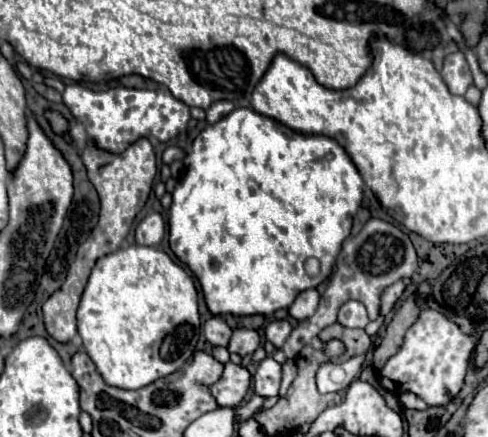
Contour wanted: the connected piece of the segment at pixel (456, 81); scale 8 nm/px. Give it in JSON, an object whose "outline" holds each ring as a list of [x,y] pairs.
{"outline":[[[456,51],[444,59],[444,67],[442,67],[440,75],[442,75],[442,79],[448,85],[452,95],[464,95],[468,85],[472,83],[468,63],[460,51]]]}

